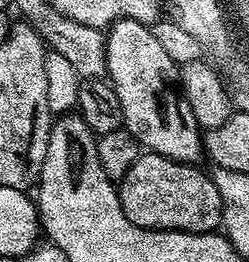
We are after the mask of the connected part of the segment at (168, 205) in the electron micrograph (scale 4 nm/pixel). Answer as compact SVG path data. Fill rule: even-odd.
M139 154L138 159L128 169L126 176L117 184L118 200L124 217L132 225L140 225L149 231L183 231L184 233L214 233L222 227L222 202L220 189L216 189L213 178L201 171L201 166L193 163L178 163L163 155Z

